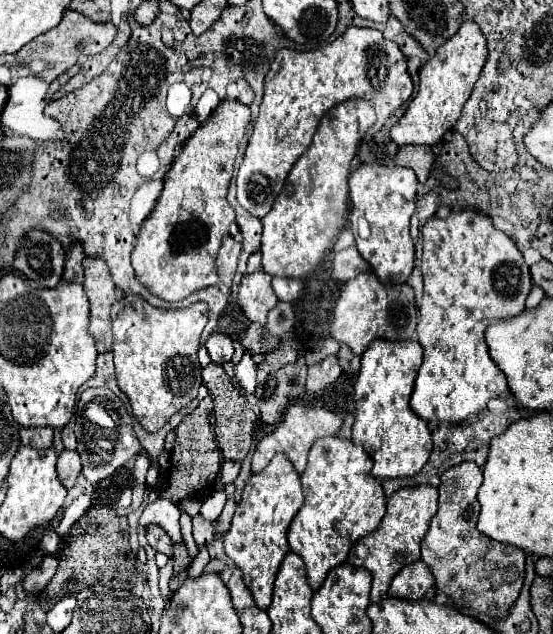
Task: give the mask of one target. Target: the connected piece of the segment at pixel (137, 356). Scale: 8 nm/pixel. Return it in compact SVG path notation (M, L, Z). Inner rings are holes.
M123 295L111 307L113 323L113 355L115 355L115 377L119 389L129 397L133 415L147 431L159 431L177 411L189 405L197 397L201 385L201 363L197 361L197 349L201 331L207 325L207 305L193 303L185 309L159 309L143 301L137 295Z

